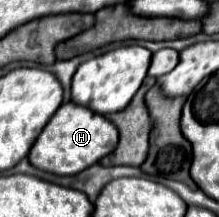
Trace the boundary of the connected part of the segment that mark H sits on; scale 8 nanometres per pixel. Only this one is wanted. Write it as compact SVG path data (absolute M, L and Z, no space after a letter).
M73 102L63 104L47 122L39 138L35 140L31 152L29 152L29 162L45 172L59 174L59 176L73 176L93 164L97 164L103 156L111 154L117 146L117 128L103 118L101 114L93 114L93 110L85 106L77 106Z

